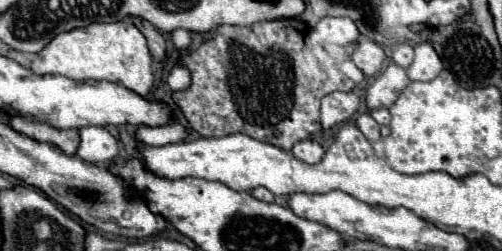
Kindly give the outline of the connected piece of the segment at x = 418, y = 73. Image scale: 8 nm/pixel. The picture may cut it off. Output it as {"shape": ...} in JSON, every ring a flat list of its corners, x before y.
{"shape":[[431,44,415,46,415,60,407,68,407,76,411,80,433,80,443,70,443,62,433,50]]}

